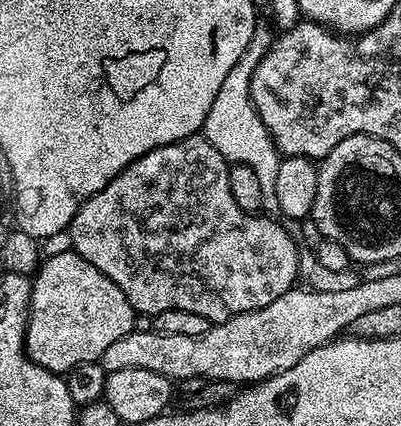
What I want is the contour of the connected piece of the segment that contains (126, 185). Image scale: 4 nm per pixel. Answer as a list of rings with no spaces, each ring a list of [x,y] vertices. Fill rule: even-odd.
[[[203,136],[184,138],[175,144],[167,144],[163,148],[155,148],[147,152],[139,160],[135,160],[122,174],[115,176],[107,188],[95,192],[75,212],[75,216],[69,225],[72,251],[83,260],[95,264],[103,276],[107,276],[127,296],[127,300],[133,306],[138,315],[152,316],[168,310],[182,310],[183,312],[195,312],[195,316],[203,316],[210,324],[225,322],[228,318],[239,316],[243,312],[251,312],[259,308],[267,308],[271,300],[279,300],[288,290],[294,289],[299,278],[299,249],[293,243],[293,238],[277,222],[272,222],[264,213],[249,214],[239,204],[235,204],[235,196],[231,196],[231,184],[229,183],[230,163],[226,162],[223,155],[213,147]]]

